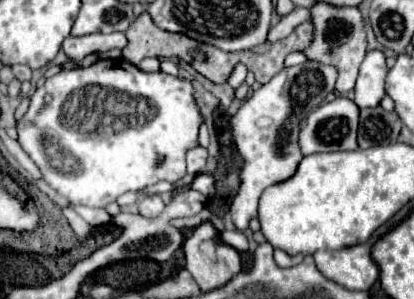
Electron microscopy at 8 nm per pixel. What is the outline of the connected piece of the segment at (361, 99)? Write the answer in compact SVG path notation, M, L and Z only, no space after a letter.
M369 51L359 67L359 77L355 83L355 103L363 107L377 107L385 97L385 77L387 63L381 51Z

